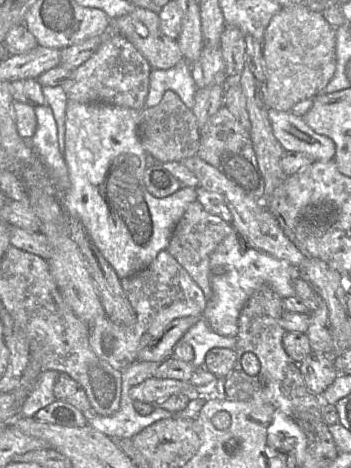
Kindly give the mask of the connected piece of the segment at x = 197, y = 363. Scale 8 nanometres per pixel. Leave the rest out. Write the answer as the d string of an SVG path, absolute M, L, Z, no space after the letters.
M200 317L199 320L184 334L182 342L188 343L194 351L192 365L196 368L205 367L205 357L213 348L234 349L237 342L236 336L223 336L216 333L208 322Z

